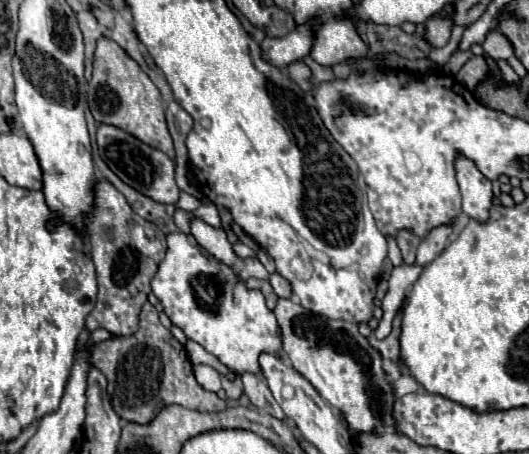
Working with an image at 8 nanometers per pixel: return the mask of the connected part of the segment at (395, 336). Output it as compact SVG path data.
M403 306L397 310L397 314L395 314L395 320L393 320L393 330L391 330L391 334L387 336L387 338L383 338L383 340L378 340L371 335L367 338L369 344L371 346L375 346L381 354L383 354L383 358L387 358L387 360L393 360L393 362L397 362L397 364L401 364L401 356L399 356L399 334L401 334L401 316L403 316Z

